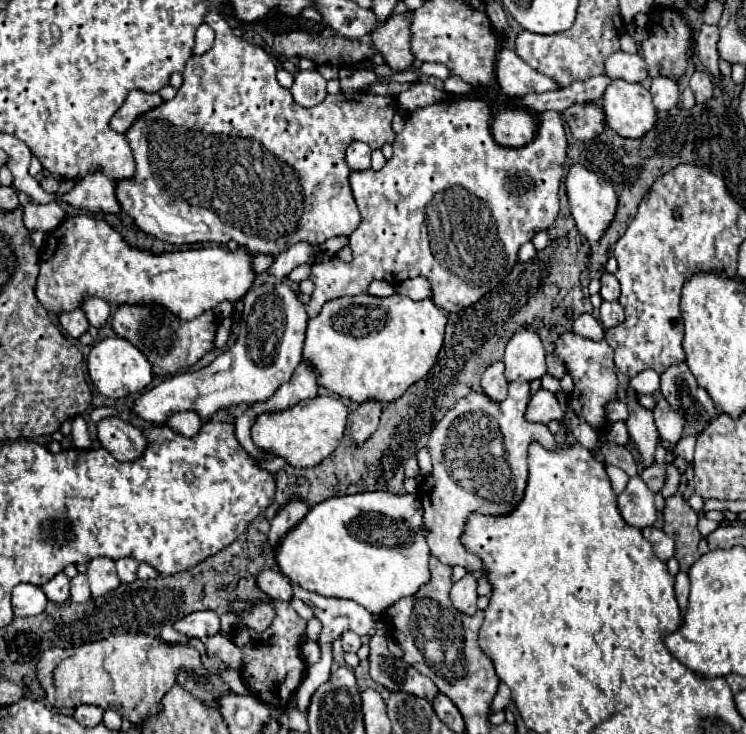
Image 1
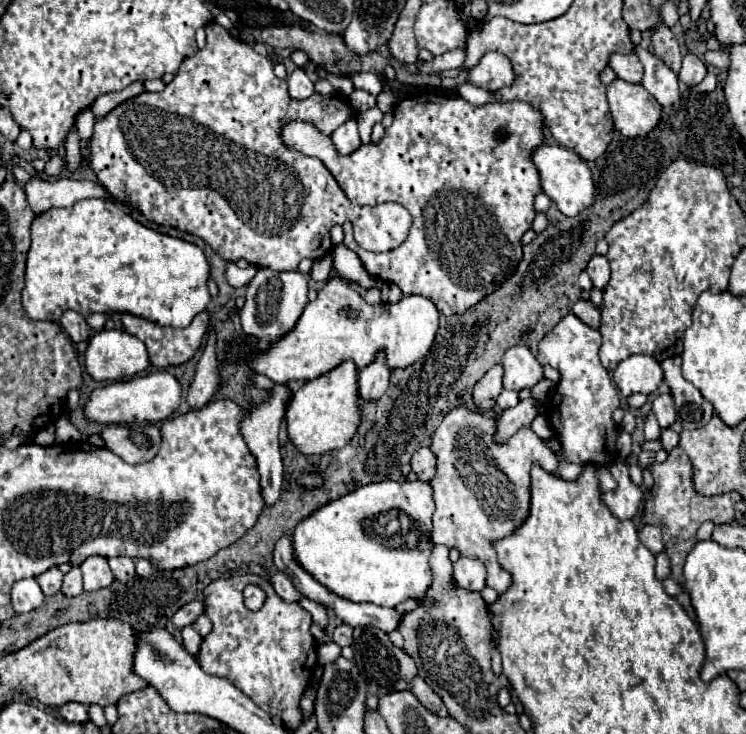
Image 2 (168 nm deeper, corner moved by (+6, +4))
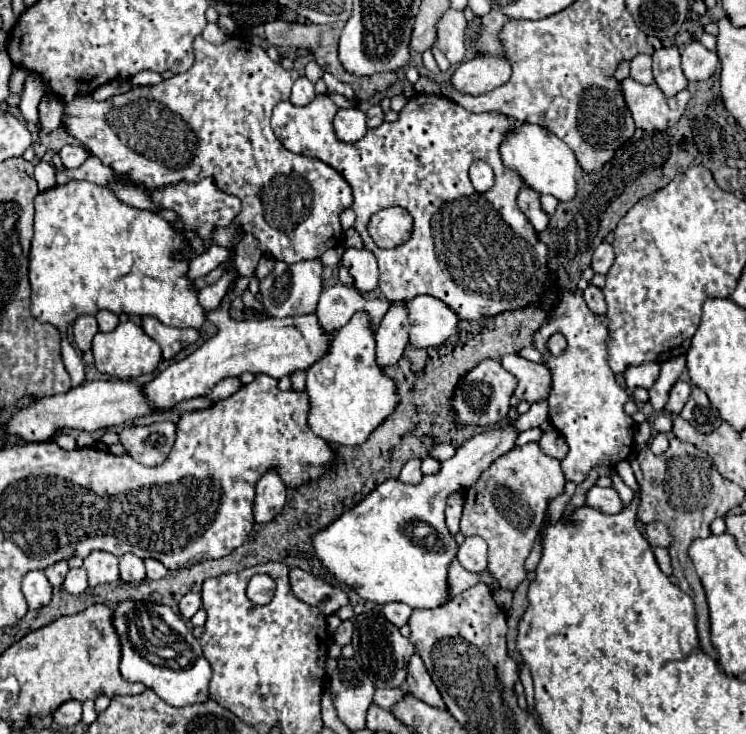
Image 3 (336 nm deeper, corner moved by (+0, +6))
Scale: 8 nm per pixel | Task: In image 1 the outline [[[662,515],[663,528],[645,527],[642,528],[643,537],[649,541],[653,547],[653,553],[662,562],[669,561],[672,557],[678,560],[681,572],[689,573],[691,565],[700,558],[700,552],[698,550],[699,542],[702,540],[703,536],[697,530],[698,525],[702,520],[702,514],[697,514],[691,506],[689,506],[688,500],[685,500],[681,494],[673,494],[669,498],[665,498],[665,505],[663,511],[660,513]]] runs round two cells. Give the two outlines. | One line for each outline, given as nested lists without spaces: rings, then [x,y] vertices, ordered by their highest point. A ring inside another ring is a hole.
[[[673,494],[665,498],[663,511],[663,532],[674,540],[674,557],[678,560],[681,572],[689,573],[691,565],[700,558],[699,542],[703,536],[697,530],[702,514],[697,514],[688,500],[681,494]]]
[[[645,527],[642,528],[643,537],[649,541],[653,547],[653,553],[662,562],[669,561],[674,557],[674,540],[673,537],[667,536],[665,532],[659,528]]]

